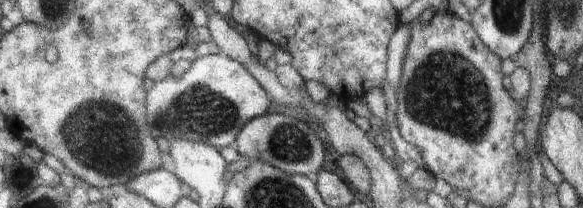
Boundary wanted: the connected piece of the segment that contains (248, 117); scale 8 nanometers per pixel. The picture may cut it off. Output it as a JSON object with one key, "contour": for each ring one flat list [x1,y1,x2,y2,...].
{"contour":[[225,54,198,57,181,77,157,80,147,93,147,126,157,138,184,140,223,148,255,117,267,112,271,100,258,79,239,61]]}

